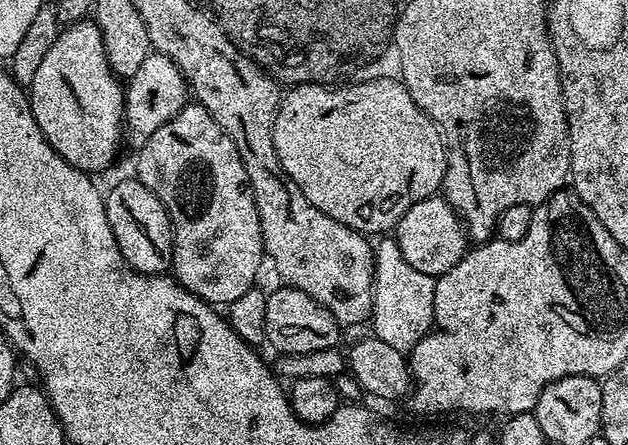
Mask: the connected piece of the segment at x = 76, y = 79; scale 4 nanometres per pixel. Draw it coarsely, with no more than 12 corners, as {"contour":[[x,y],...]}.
{"contour":[[98,25],[61,30],[26,89],[67,163],[115,161],[121,80]]}

